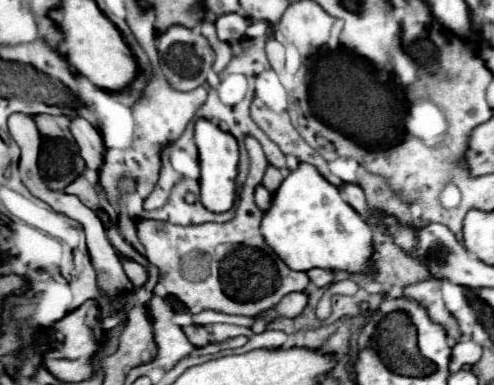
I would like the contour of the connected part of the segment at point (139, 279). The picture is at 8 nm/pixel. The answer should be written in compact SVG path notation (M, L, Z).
M120 255L120 263L122 263L122 267L134 287L142 287L148 281L148 269L144 265L140 265L138 261L124 259L124 255Z

